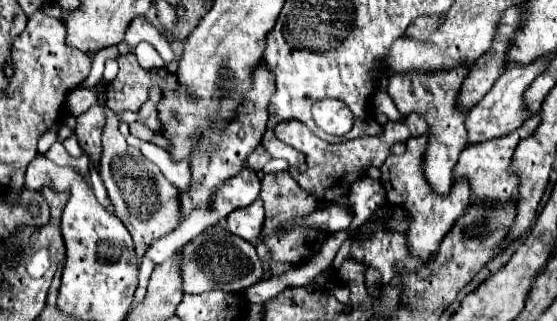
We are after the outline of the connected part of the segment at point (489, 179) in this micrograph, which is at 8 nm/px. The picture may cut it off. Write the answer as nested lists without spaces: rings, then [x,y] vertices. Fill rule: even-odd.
[[[540,114],[528,118],[518,130],[514,130],[512,134],[488,140],[484,144],[472,144],[466,146],[466,150],[460,154],[460,160],[456,164],[456,176],[454,180],[458,180],[460,176],[464,176],[472,188],[472,204],[476,200],[484,200],[484,202],[494,202],[494,204],[504,204],[508,202],[512,196],[516,196],[518,190],[518,178],[514,174],[508,172],[510,164],[512,164],[512,154],[516,150],[516,144],[528,136],[532,136],[532,132],[538,128],[540,124]]]

